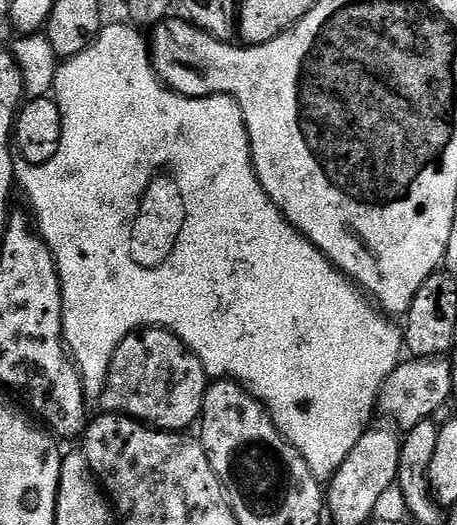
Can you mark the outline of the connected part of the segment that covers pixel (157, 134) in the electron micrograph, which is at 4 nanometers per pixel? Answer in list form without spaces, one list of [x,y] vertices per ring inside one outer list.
[[[108,23],[99,31],[99,37],[85,50],[81,50],[81,54],[64,59],[58,65],[58,72],[55,78],[53,89],[53,99],[55,105],[61,110],[61,146],[57,146],[57,154],[53,154],[53,158],[49,158],[49,162],[38,166],[23,166],[17,172],[18,187],[23,187],[23,192],[27,195],[27,200],[31,203],[29,207],[30,215],[33,217],[33,223],[40,236],[49,246],[49,250],[53,254],[53,258],[57,262],[57,270],[61,278],[61,290],[63,291],[63,343],[66,344],[68,353],[72,360],[75,361],[79,376],[83,380],[83,389],[87,395],[88,401],[95,402],[102,397],[103,385],[107,379],[107,371],[111,365],[113,354],[117,350],[117,346],[121,346],[121,342],[129,334],[139,331],[141,328],[166,328],[168,332],[172,332],[177,338],[183,340],[186,348],[191,349],[191,353],[196,356],[203,364],[203,369],[207,371],[208,377],[215,380],[233,380],[237,384],[242,384],[243,389],[247,391],[253,398],[257,398],[262,402],[263,407],[271,416],[271,421],[277,426],[277,430],[284,436],[291,445],[299,451],[301,458],[305,458],[305,462],[309,466],[309,470],[313,473],[320,482],[327,482],[334,475],[335,471],[341,466],[348,457],[349,452],[357,445],[359,439],[369,428],[372,423],[371,411],[374,413],[377,408],[379,399],[379,390],[382,388],[385,378],[389,378],[389,374],[393,374],[393,370],[401,363],[401,355],[405,345],[403,342],[403,333],[397,327],[394,328],[392,321],[356,285],[352,284],[338,268],[335,268],[329,262],[329,258],[321,250],[317,250],[317,246],[313,246],[313,242],[309,242],[309,238],[305,238],[297,229],[287,220],[287,217],[281,214],[281,210],[269,198],[269,194],[265,194],[265,190],[261,186],[261,182],[255,173],[255,167],[251,161],[251,143],[249,142],[249,134],[245,126],[245,118],[241,114],[241,106],[237,106],[237,102],[231,96],[180,96],[178,92],[172,92],[166,84],[160,80],[159,75],[155,73],[155,67],[151,64],[149,55],[149,44],[145,39],[144,33],[138,27],[132,26],[130,23],[111,24]]]

